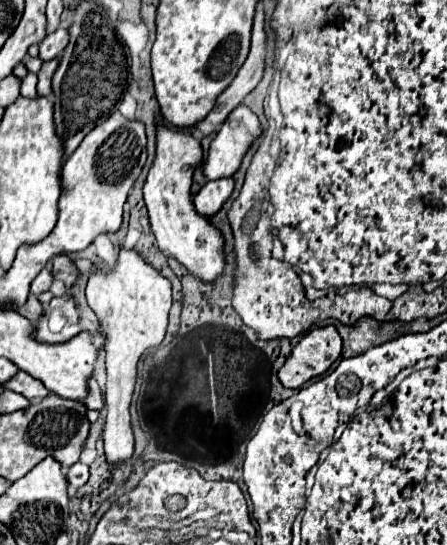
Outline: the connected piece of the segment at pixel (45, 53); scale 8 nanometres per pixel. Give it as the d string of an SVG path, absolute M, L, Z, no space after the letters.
M59 27L57 31L49 33L45 37L45 41L41 41L39 45L39 57L43 61L49 61L49 59L55 59L63 53L63 49L67 47L67 29L69 27Z

